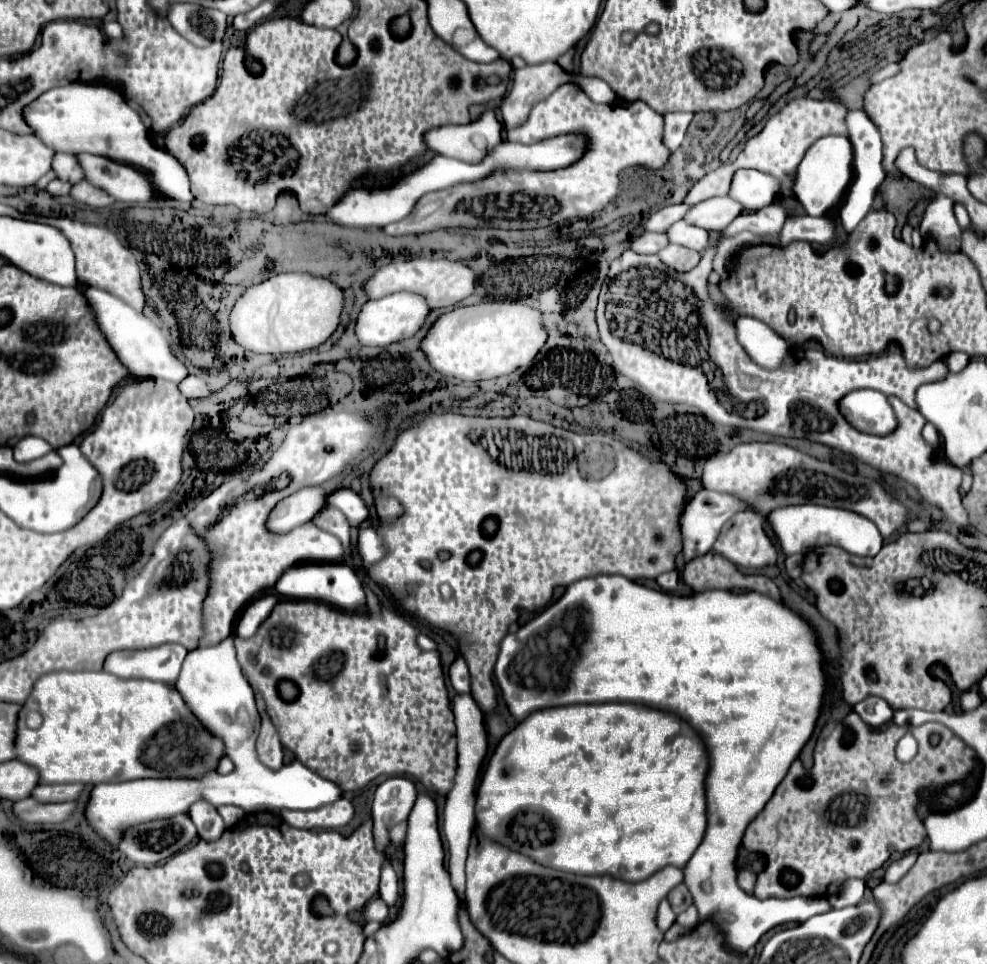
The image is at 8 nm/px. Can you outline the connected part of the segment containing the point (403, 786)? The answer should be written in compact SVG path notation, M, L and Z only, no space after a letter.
M390 777L378 785L372 803L374 843L380 853L390 843L390 829L406 821L416 799L416 787L406 777Z

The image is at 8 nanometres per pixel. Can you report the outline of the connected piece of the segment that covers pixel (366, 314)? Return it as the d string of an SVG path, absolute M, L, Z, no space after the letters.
M392 293L378 301L368 301L360 309L356 317L356 325L354 325L354 335L360 345L378 345L378 347L390 345L394 341L412 337L420 329L420 325L426 321L428 313L430 313L430 307L426 305L424 297L414 293Z

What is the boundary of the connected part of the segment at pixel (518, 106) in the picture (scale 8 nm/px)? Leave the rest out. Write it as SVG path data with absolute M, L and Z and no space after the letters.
M558 63L526 65L524 69L516 69L512 89L500 107L506 129L522 123L528 117L530 107L546 99L546 95L556 91L566 81L570 81L570 75Z

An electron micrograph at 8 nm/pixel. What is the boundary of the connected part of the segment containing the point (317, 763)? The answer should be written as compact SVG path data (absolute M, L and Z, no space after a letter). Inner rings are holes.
M280 601L276 603L276 607L272 609L270 617L258 627L256 635L250 639L242 639L242 637L234 637L234 647L238 653L238 663L248 679L248 683L252 685L252 689L256 689L264 701L266 701L266 713L272 721L272 725L276 727L278 735L280 735L280 743L282 747L290 749L294 753L294 757L304 763L308 769L312 769L314 773L318 773L320 777L326 777L334 783L338 783L344 791L356 791L362 789L364 785L368 785L372 779L376 779L378 775L410 775L414 779L420 779L420 783L436 795L448 795L450 787L454 785L454 775L456 775L456 725L454 723L454 715L450 709L450 699L448 699L448 691L446 691L446 683L444 683L444 673L440 667L440 657L436 651L420 651L416 645L416 635L418 631L404 621L402 617L398 617L396 613L388 611L388 619L382 615L372 615L372 613L342 613L334 607L328 607L324 603L316 603L316 601ZM384 635L388 637L388 643L384 645L384 649L380 647L378 637ZM280 679L288 679L292 683L296 683L298 687L298 697L294 701L284 701L278 695L278 681Z

